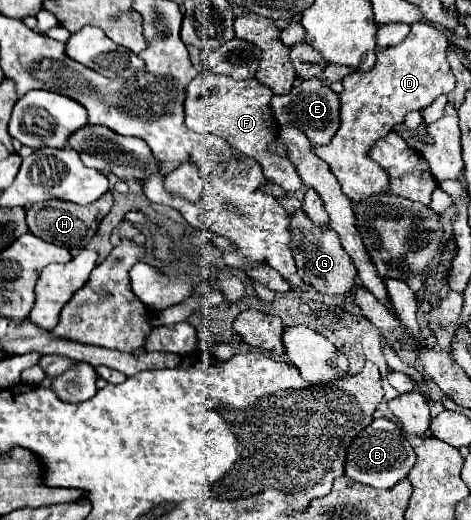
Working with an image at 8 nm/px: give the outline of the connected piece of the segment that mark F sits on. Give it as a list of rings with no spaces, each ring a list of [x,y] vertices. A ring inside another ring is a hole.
[[[201,71],[187,85],[185,125],[195,133],[211,133],[225,139],[233,149],[237,149],[245,157],[255,159],[261,165],[263,175],[271,183],[283,187],[285,191],[297,191],[303,187],[303,181],[297,175],[293,163],[269,149],[275,143],[275,137],[279,131],[279,125],[269,107],[271,97],[273,97],[273,91],[267,89],[257,79],[237,81],[231,77],[219,77],[215,73]]]

